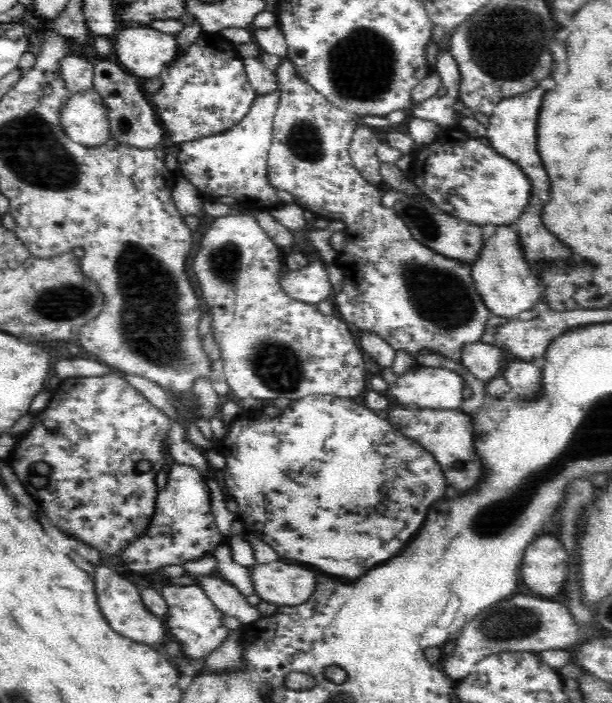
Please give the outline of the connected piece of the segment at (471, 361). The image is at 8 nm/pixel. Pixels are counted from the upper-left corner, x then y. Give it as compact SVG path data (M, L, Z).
M478 341L468 343L464 347L461 363L478 380L487 382L498 376L500 366L502 366L502 358L504 358L504 349L500 348L496 343L490 345Z

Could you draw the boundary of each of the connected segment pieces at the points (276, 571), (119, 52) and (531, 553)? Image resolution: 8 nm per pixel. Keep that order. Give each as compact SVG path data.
M280 560L257 563L249 568L249 582L256 591L255 600L281 607L308 600L316 585L316 578L316 570Z
M141 24L120 26L113 37L113 52L118 57L118 62L136 78L158 77L175 58L178 52L177 45L177 37L174 35Z
M555 534L536 537L524 550L519 576L534 594L554 596L572 575L571 556Z

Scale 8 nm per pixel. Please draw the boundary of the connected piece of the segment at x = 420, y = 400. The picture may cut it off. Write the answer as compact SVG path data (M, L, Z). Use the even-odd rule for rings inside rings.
M420 366L399 376L394 384L388 383L388 388L384 394L396 398L400 404L411 404L419 408L460 409L462 401L465 400L462 395L462 389L465 385L462 376L455 371L440 367Z

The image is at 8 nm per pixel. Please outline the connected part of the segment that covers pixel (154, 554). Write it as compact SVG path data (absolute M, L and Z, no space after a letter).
M174 463L168 470L168 478L165 487L159 489L155 513L144 536L130 541L120 552L126 568L132 572L152 572L156 568L183 565L211 556L220 544L225 543L210 510L210 489L200 469Z

